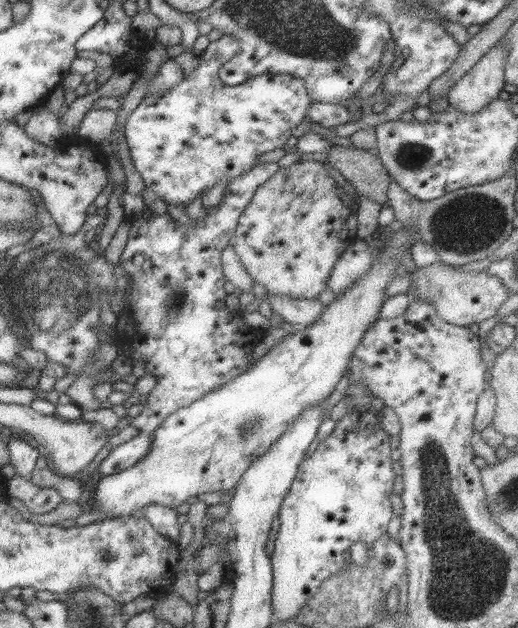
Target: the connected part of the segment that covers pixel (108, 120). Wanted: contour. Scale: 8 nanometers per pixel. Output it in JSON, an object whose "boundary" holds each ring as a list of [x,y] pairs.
{"boundary":[[[90,108],[82,117],[80,125],[78,125],[77,135],[89,142],[94,143],[97,147],[98,143],[103,139],[111,136],[113,124],[116,122],[116,111],[105,108]]]}

